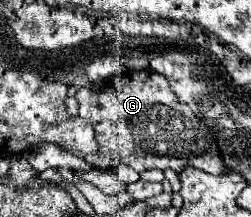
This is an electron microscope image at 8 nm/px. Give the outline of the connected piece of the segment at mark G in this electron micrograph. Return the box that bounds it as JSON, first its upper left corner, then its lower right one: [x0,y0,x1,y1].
[76,69,230,175]

